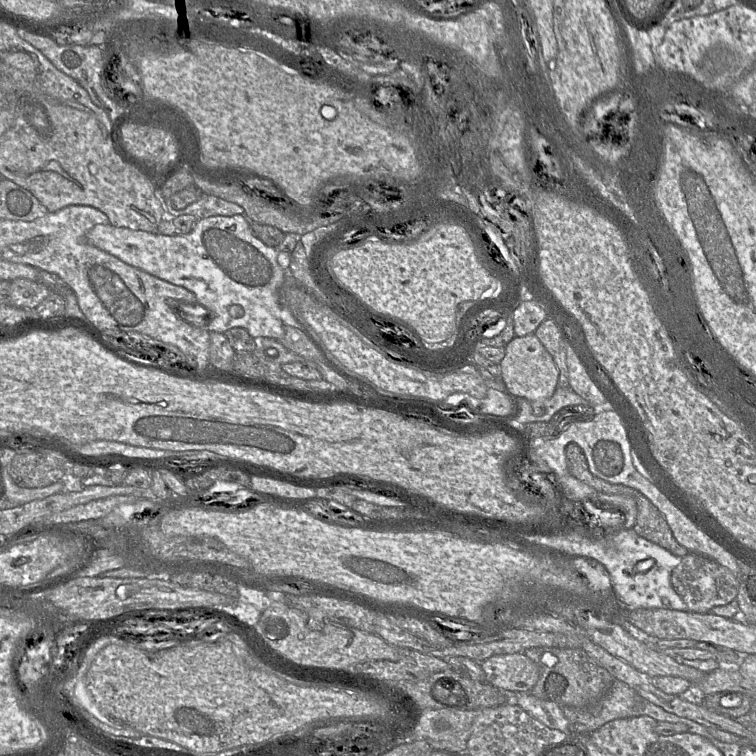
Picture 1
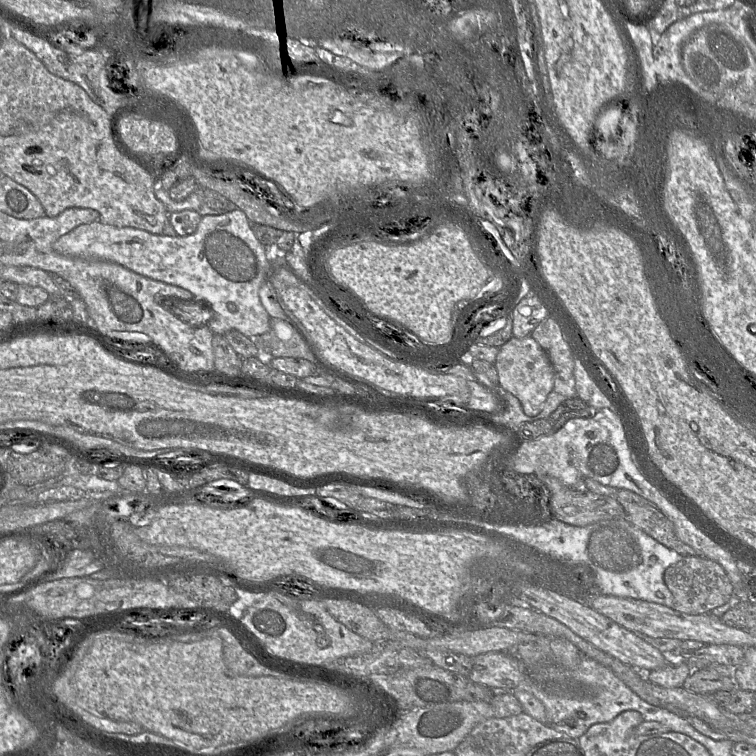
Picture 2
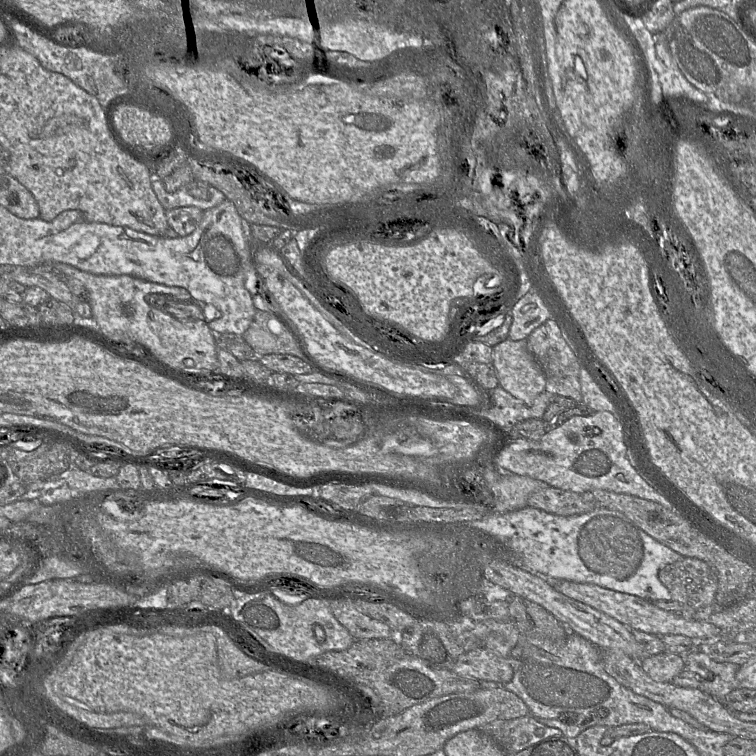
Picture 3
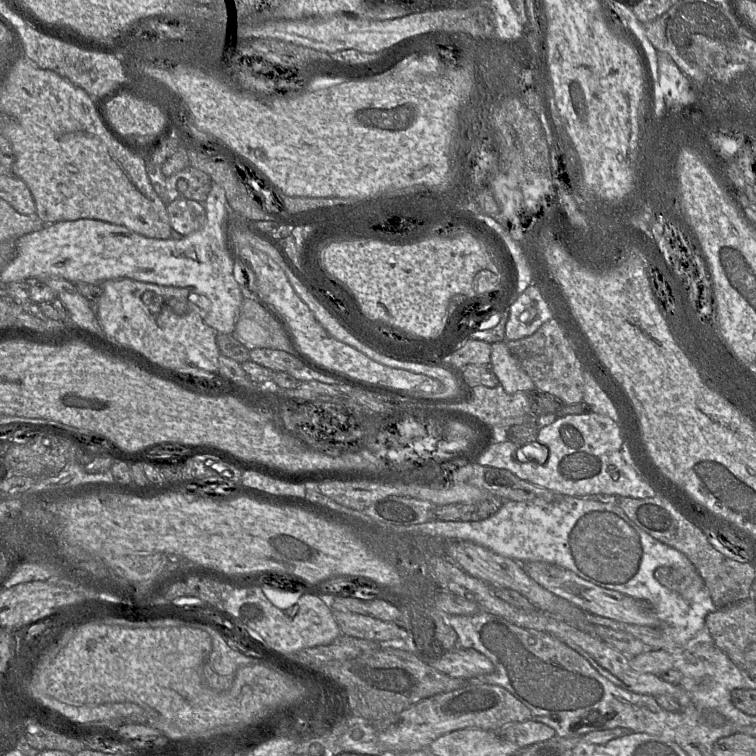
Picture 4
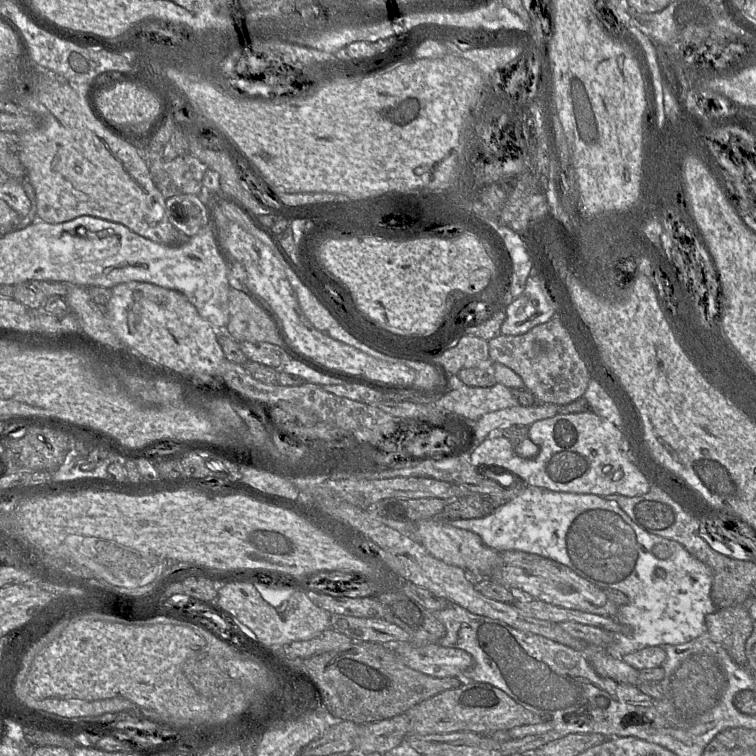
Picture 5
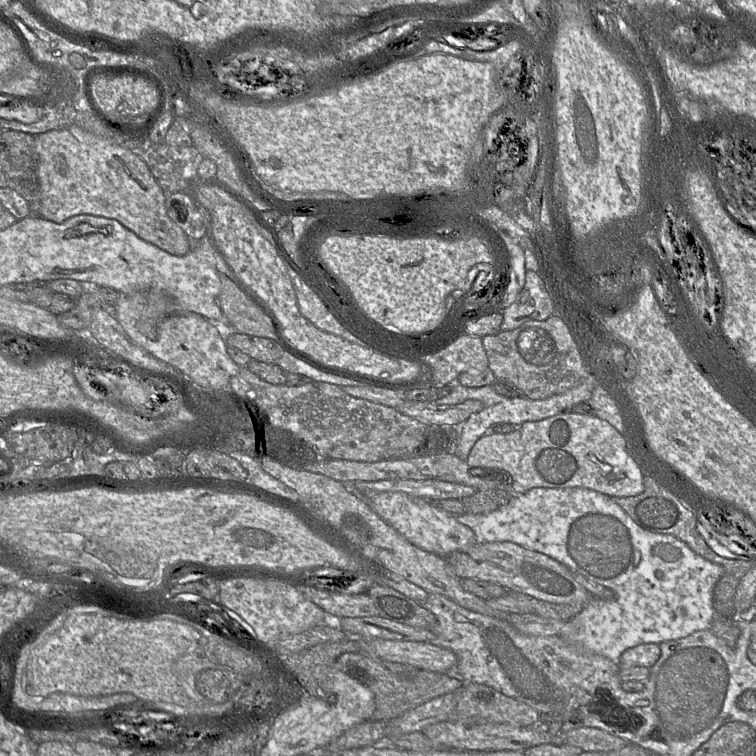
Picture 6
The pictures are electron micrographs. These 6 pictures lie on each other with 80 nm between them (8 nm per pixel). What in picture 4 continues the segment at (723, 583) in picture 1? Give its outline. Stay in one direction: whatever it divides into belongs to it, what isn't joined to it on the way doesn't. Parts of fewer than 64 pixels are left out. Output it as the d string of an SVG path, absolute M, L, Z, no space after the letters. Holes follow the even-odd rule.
M693 564L680 567L660 566L654 571L655 579L664 587L693 598L704 588L704 580Z

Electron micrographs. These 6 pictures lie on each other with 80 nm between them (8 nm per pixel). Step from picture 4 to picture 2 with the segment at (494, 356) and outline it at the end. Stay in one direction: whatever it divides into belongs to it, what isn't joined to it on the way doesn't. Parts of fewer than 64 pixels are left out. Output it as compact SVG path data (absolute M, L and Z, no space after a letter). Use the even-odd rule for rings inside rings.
M532 336L512 337L499 348L494 365L498 373L500 387L520 401L526 415L536 416L539 414L554 388L554 368L546 352Z

